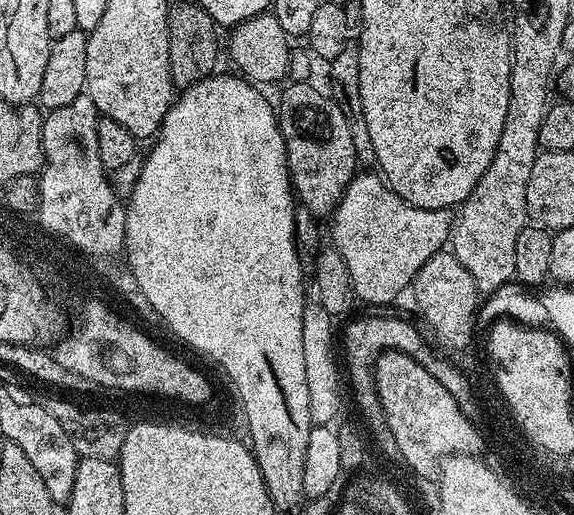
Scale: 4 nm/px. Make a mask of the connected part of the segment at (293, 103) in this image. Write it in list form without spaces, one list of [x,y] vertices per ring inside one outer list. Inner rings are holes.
[[[307,82],[286,86],[282,87],[279,102],[277,98],[277,117],[285,140],[291,189],[304,211],[316,219],[326,219],[335,213],[345,188],[357,173],[353,132],[349,132],[349,120],[345,120],[345,112],[341,112],[330,93],[322,94]]]

